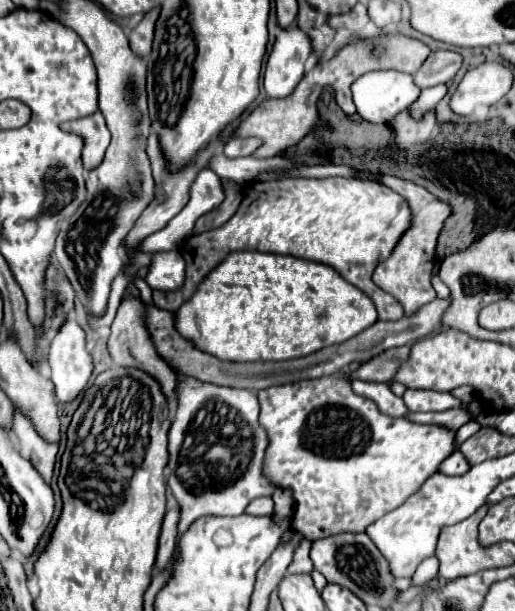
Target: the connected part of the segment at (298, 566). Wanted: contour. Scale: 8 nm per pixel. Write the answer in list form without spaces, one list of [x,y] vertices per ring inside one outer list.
[[[302,539],[302,543],[298,545],[298,549],[294,553],[292,563],[288,565],[288,573],[312,573],[314,567],[312,567],[308,553],[310,553],[310,541]]]

